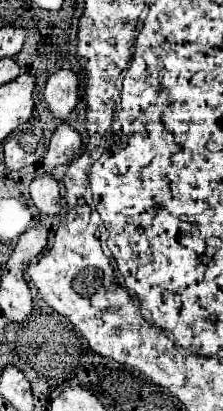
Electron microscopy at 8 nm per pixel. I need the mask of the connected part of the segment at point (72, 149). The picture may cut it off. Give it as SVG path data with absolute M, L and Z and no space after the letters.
M60 125L50 139L48 151L42 161L42 169L46 173L50 173L58 165L70 163L72 159L76 159L80 155L80 145L82 145L80 133L70 125Z

